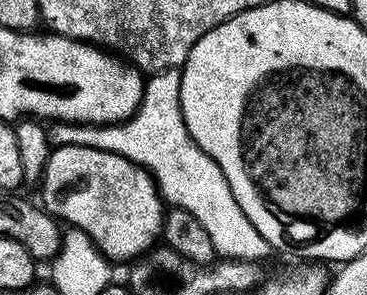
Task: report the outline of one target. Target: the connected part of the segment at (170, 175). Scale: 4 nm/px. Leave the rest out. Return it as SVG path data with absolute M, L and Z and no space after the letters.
M170 67L166 71L153 72L145 80L142 89L142 104L131 119L125 123L108 123L91 125L88 123L63 123L54 121L46 127L46 136L51 148L80 145L100 149L108 153L123 155L136 165L145 167L154 176L158 184L158 193L170 207L188 209L200 225L212 237L215 252L222 259L248 259L262 261L272 248L264 237L244 217L244 209L232 197L232 189L220 173L220 165L192 141L188 125L184 125L184 113L180 105L180 81L182 73L179 68Z

